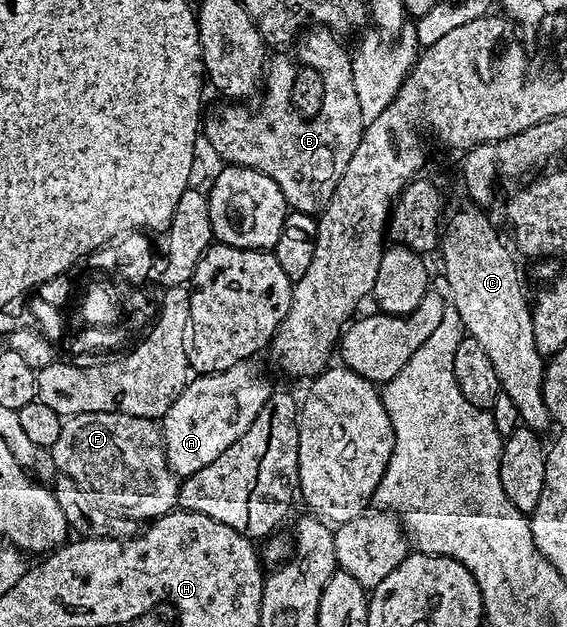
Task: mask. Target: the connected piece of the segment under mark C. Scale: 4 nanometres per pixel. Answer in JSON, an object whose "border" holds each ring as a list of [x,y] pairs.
{"border":[[[467,208],[454,214],[442,233],[447,296],[462,319],[465,334],[478,339],[486,355],[490,355],[490,363],[494,363],[494,371],[498,371],[501,390],[514,399],[521,422],[529,429],[544,431],[550,425],[544,398],[546,357],[536,346],[530,297],[524,294],[520,269],[512,258],[513,250],[504,246],[491,219],[484,214],[487,212]]]}

